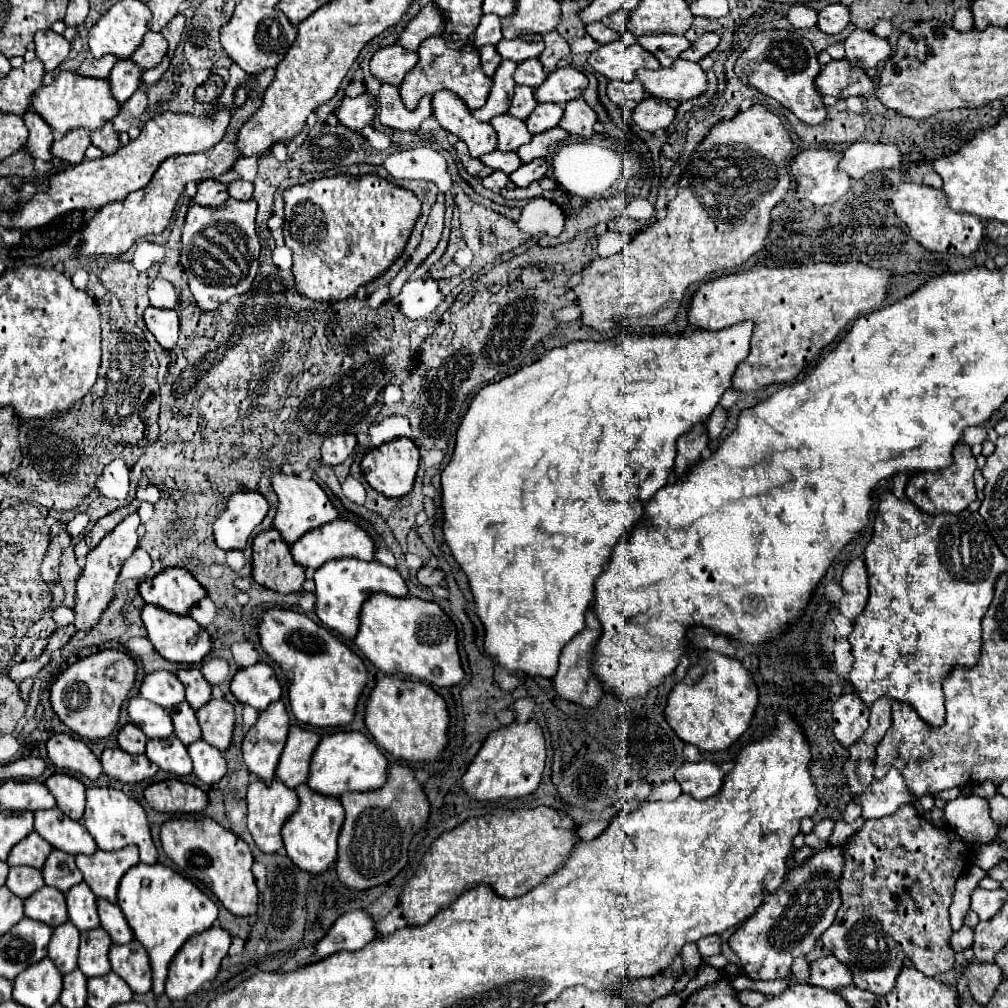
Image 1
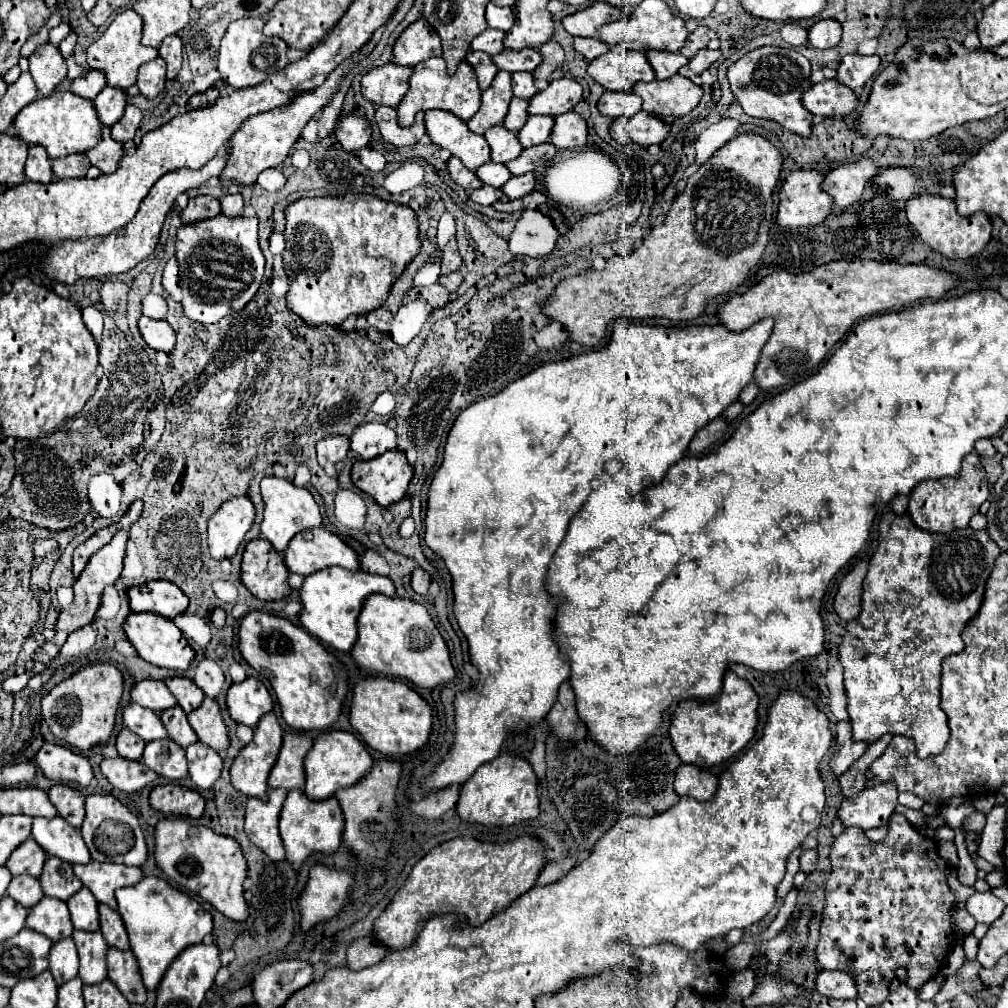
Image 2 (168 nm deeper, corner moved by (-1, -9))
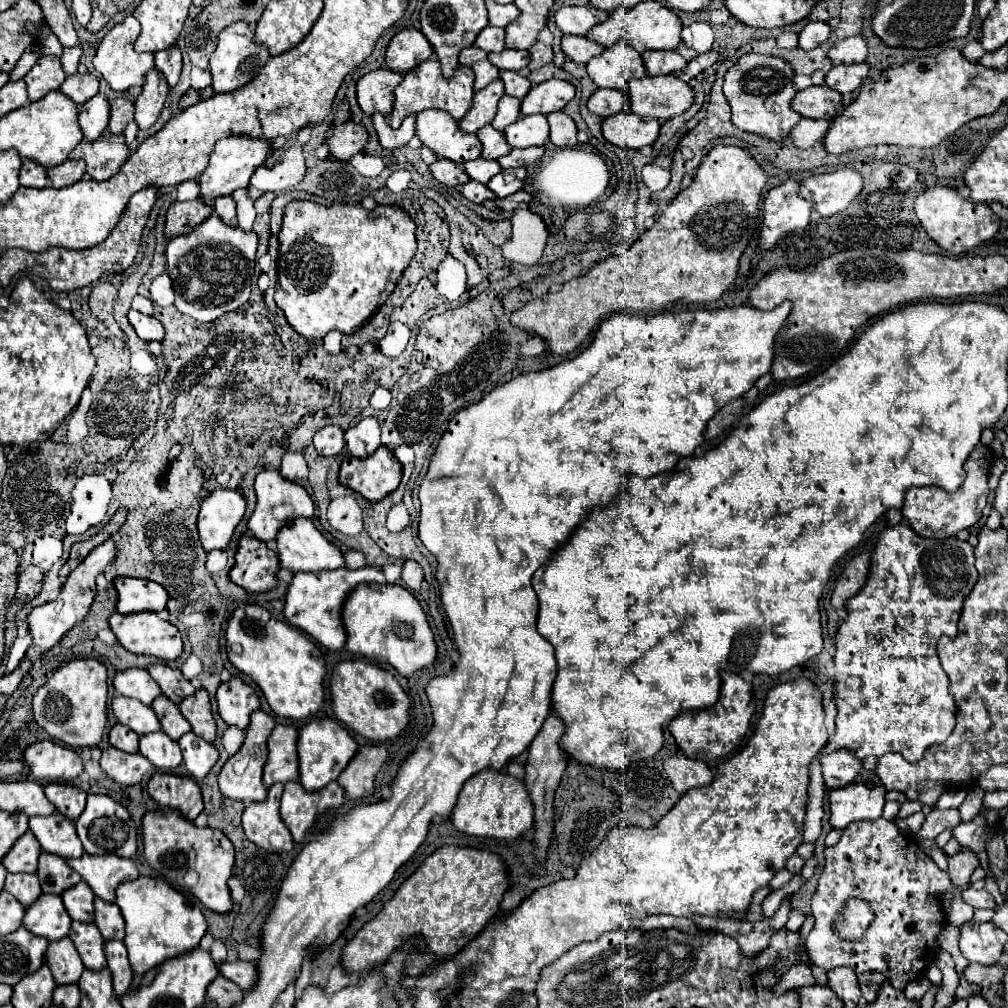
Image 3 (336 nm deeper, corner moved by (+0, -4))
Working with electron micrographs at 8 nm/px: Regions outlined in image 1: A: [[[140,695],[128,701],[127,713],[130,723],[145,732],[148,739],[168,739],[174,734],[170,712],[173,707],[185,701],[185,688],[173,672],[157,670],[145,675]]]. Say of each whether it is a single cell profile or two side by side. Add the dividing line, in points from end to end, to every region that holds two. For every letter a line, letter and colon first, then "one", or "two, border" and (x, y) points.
A: two, border (139, 696), (147, 698), (169, 712)

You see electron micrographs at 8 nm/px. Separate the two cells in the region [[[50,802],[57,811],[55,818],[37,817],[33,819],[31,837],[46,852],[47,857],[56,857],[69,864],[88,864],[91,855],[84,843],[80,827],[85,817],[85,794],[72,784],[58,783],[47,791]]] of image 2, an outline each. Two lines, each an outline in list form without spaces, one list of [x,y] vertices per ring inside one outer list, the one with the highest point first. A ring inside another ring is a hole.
[[[58,783],[47,791],[50,802],[54,804],[57,815],[68,824],[79,828],[84,823],[85,794],[72,784]]]
[[[60,815],[33,819],[31,837],[44,849],[47,857],[60,858],[73,865],[91,862],[80,829],[68,824]]]

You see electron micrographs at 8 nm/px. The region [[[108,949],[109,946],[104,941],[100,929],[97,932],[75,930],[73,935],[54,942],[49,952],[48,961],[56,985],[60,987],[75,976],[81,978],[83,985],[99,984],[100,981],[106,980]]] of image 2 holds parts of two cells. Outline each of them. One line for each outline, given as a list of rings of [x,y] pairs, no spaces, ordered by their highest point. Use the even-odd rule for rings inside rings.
[[[75,930],[71,935],[76,944],[79,957],[79,973],[83,985],[99,984],[107,979],[107,952],[108,944],[103,934]]]
[[[71,936],[52,944],[49,952],[49,969],[57,986],[69,982],[79,973],[79,957]]]

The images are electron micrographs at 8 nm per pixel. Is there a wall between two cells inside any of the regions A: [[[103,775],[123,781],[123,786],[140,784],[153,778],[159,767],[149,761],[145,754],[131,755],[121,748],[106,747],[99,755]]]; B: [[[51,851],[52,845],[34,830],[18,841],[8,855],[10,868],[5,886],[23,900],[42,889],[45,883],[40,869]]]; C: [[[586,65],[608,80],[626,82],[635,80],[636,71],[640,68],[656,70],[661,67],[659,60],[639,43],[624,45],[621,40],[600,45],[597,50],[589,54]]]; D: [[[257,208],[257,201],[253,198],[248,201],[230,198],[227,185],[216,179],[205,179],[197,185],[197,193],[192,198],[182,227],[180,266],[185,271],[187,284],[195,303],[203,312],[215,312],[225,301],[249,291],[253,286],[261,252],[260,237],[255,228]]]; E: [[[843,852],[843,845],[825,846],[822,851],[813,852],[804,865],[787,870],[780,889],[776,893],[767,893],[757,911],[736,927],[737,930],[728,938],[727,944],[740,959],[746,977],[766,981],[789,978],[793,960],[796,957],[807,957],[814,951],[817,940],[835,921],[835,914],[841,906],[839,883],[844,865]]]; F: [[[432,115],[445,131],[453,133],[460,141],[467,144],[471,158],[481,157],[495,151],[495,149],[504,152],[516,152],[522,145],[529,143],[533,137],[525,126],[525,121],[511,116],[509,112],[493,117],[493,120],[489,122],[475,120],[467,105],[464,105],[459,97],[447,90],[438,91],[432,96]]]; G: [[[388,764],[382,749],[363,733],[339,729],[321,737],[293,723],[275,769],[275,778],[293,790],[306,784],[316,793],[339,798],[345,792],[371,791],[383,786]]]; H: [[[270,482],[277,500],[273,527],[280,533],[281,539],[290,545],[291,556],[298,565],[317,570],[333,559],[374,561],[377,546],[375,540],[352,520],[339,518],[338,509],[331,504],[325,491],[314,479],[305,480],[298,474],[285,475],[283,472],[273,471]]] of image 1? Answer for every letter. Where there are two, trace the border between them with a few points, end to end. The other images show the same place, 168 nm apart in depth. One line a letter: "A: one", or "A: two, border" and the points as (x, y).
A: one
B: two, border (10, 866), (27, 865), (34, 866), (39, 870)
C: one
D: two, border (230, 198), (219, 206), (192, 204)
E: one
F: two, border (489, 122), (489, 125), (495, 131), (497, 148)
G: two, border (322, 737), (310, 756), (306, 783)
H: two, border (338, 517), (318, 527), (311, 528), (290, 546)

